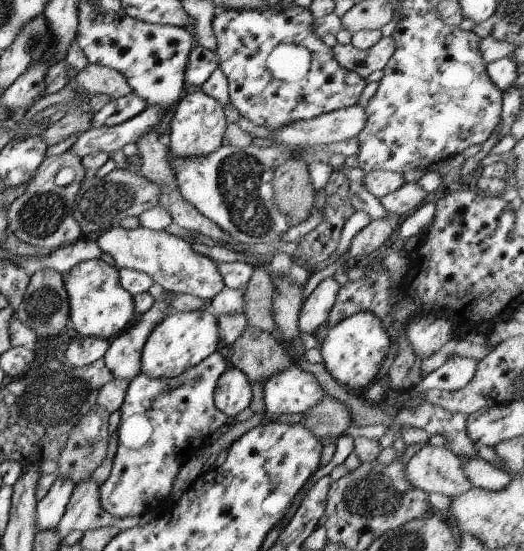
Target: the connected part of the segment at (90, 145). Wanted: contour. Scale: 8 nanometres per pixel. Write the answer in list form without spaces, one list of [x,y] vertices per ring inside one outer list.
[[[145,107],[132,119],[114,127],[87,129],[77,137],[68,151],[79,158],[96,152],[107,152],[110,155],[112,151],[122,149],[126,143],[136,143],[140,137],[144,137],[160,123],[164,114],[160,107]]]

